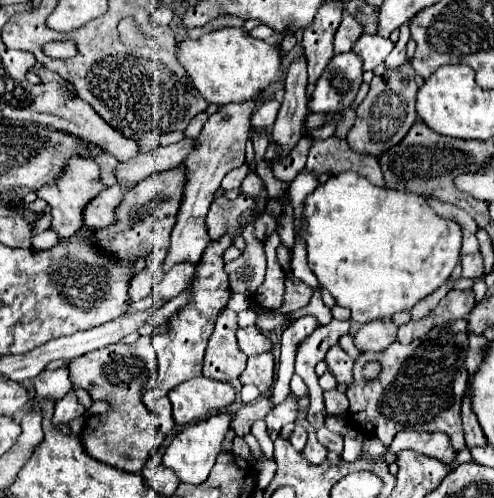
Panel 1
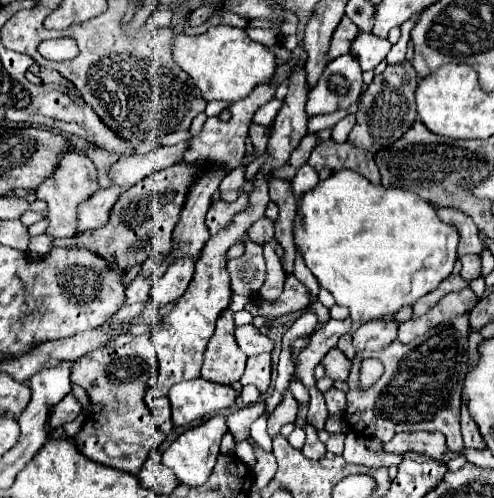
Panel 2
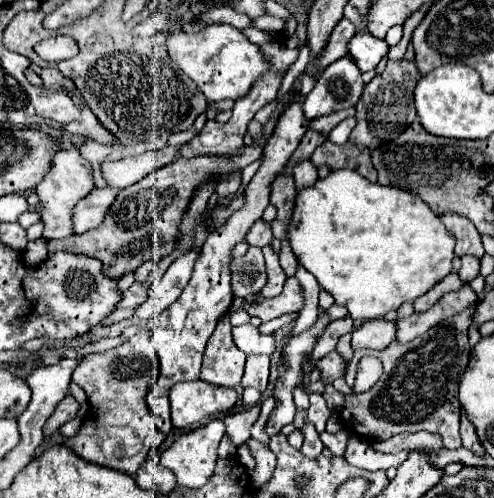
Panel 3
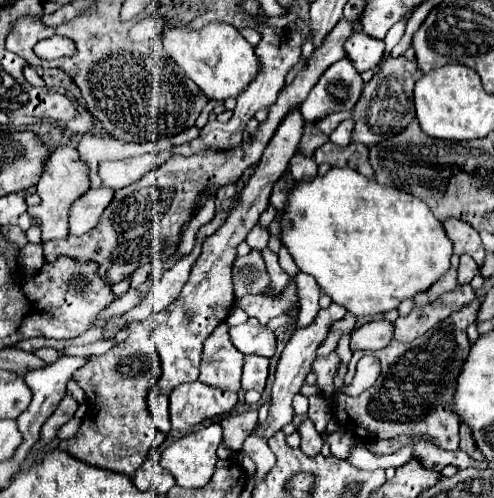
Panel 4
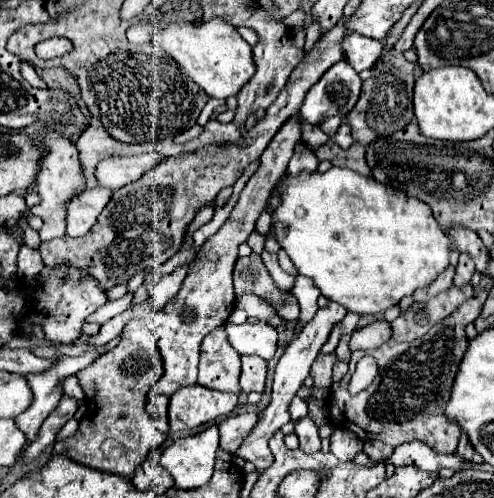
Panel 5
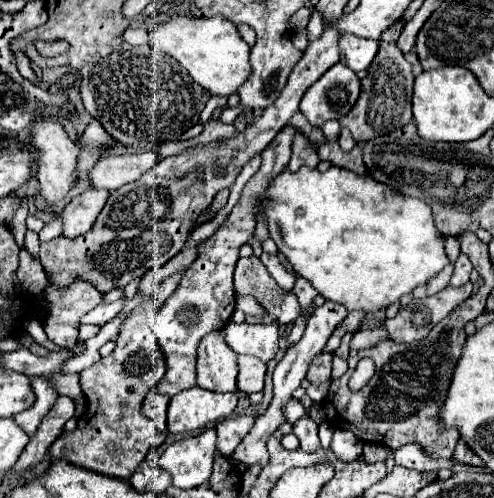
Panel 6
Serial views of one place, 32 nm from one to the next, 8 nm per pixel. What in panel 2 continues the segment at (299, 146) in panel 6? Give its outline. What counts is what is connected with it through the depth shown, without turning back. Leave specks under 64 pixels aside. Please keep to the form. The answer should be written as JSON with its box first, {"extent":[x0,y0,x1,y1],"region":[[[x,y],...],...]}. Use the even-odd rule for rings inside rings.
{"extent":[292,164,318,200],"region":[[[304,164],[302,168],[296,170],[296,176],[292,180],[292,188],[294,188],[294,196],[296,200],[302,198],[304,190],[312,190],[318,182],[318,172],[310,166],[310,164]]]}

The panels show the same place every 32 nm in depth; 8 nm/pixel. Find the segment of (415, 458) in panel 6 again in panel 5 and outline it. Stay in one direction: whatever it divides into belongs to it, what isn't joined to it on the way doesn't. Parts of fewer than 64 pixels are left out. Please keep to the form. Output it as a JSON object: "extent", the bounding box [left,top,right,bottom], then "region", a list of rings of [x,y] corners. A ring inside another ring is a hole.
{"extent":[382,442,466,472],"region":[[[408,442],[408,444],[398,446],[388,460],[382,460],[382,464],[388,464],[388,462],[392,462],[394,466],[416,464],[418,468],[428,470],[428,472],[438,472],[442,468],[454,468],[454,470],[458,470],[460,466],[466,464],[456,454],[450,454],[450,456],[442,454],[442,456],[438,456],[436,452],[432,452],[432,448],[428,448],[422,442]]]}

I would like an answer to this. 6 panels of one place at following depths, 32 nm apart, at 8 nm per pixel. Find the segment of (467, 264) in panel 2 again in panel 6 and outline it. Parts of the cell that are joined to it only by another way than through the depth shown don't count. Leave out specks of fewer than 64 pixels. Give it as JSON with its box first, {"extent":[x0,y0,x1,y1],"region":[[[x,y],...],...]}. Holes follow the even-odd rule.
{"extent":[450,254,472,286],"region":[[[460,254],[458,260],[456,260],[456,264],[454,264],[454,274],[452,274],[450,284],[452,284],[452,286],[462,286],[462,284],[466,284],[466,282],[470,280],[470,272],[472,272],[472,262],[468,260],[468,256]]]}

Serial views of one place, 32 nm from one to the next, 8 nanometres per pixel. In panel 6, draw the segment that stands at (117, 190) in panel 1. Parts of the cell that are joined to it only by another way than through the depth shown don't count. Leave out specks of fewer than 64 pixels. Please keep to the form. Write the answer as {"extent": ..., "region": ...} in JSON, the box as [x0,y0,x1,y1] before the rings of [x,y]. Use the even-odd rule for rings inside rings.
{"extent":[62,190,108,238],"region":[[[86,190],[80,196],[76,196],[64,210],[62,210],[62,224],[64,224],[64,236],[76,238],[84,232],[88,232],[100,214],[104,202],[108,200],[108,190]]]}

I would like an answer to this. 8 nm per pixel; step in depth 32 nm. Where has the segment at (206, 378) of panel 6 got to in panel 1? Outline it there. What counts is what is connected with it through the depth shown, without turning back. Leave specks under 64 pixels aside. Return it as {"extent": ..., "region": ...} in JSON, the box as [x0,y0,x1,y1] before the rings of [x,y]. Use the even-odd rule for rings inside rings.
{"extent":[206,308,246,382],"region":[[[224,308],[216,320],[214,336],[206,348],[206,378],[230,382],[244,372],[246,356],[236,344],[236,330],[236,312]]]}

